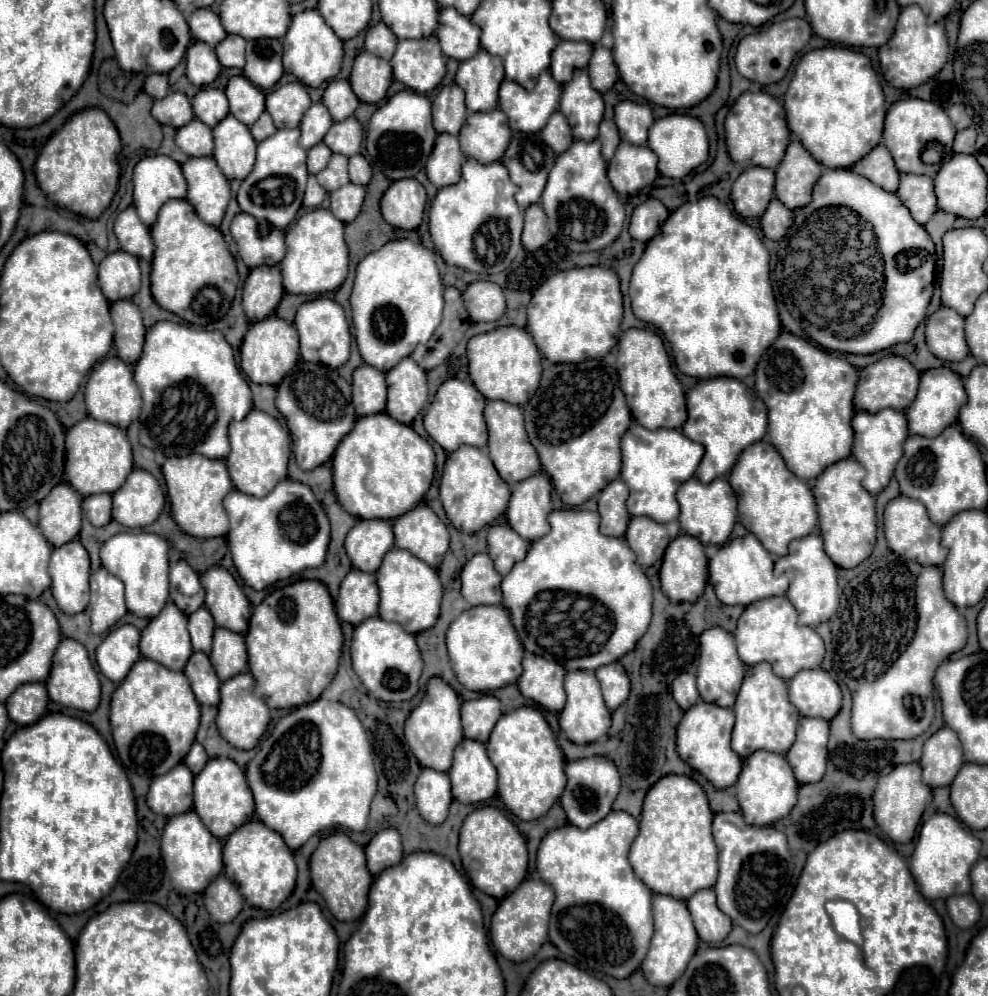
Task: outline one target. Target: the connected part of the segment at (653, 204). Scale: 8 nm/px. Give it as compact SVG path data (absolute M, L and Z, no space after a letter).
M654 198L636 206L634 212L632 212L632 218L630 218L632 238L646 244L648 240L652 240L660 232L668 214L670 212L666 210L666 206L660 200L654 200Z

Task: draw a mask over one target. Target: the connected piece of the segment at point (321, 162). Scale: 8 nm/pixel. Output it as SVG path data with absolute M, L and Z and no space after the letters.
M316 144L314 148L308 150L308 172L318 174L322 168L326 168L332 152L326 148L326 144Z

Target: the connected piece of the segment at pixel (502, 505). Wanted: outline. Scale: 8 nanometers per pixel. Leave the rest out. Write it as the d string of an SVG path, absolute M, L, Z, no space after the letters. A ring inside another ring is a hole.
M460 446L456 452L448 454L446 458L444 474L440 480L440 500L454 528L466 534L476 534L486 524L492 524L498 516L506 512L508 500L510 500L510 488L498 476L486 448Z

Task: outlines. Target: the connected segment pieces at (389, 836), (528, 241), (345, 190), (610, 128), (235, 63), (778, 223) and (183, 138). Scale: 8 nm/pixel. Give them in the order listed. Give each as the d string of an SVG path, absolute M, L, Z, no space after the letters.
M386 828L378 832L370 844L366 846L366 858L368 858L368 870L376 876L378 872L398 864L402 860L402 838L398 830Z
M532 204L526 208L526 222L522 232L522 244L526 250L534 252L542 248L550 240L550 232L546 228L546 214L540 204Z
M346 184L346 186L338 188L336 192L330 194L332 214L342 222L352 222L362 208L364 194L366 194L366 188L356 186L356 184Z
M602 120L598 140L602 142L602 156L604 156L604 160L610 160L610 158L614 156L614 150L616 150L618 144L620 144L618 126L614 124L614 120Z
M228 36L222 44L216 46L218 60L224 68L244 68L244 48L246 40L242 36Z
M772 198L770 206L760 218L760 226L766 238L780 240L784 238L786 230L792 226L792 210L788 210L778 198Z
M194 118L190 124L178 128L176 144L188 156L212 156L212 128Z

